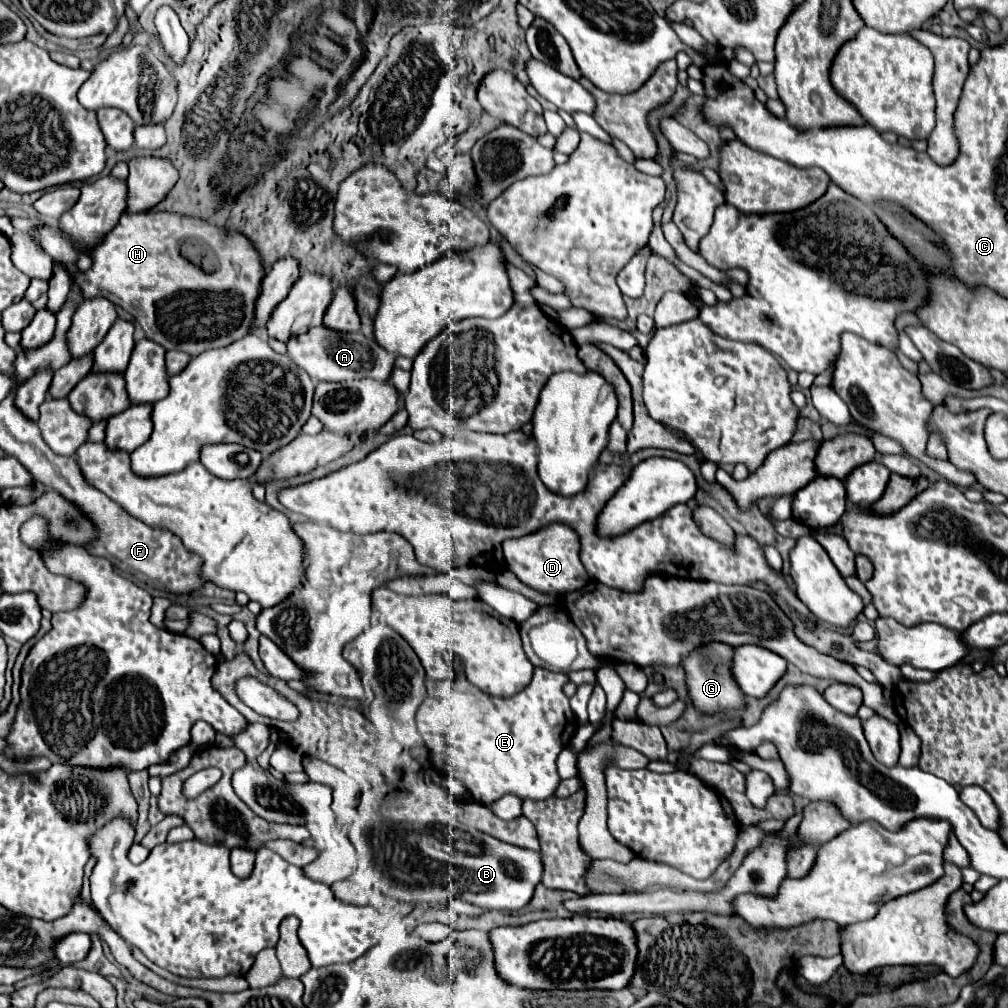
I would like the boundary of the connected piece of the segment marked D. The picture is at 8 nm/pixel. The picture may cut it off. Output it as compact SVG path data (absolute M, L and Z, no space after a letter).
M551 524L533 534L503 542L503 554L509 564L509 570L523 584L543 594L565 594L571 590L581 590L589 582L585 566L579 558L579 550L579 536L567 524Z

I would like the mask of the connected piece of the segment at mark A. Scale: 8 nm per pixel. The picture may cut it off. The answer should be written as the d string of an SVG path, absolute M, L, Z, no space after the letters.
M325 324L309 328L309 332L291 336L287 342L287 356L303 368L313 380L321 382L345 382L371 376L375 380L389 380L395 358L387 354L375 340L363 336L361 332L337 332Z

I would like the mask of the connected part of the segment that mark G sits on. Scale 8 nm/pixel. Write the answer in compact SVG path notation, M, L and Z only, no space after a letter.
M703 644L703 646L695 648L687 658L683 658L683 668L687 672L689 694L691 694L691 700L697 706L699 712L711 714L711 712L725 710L725 708L737 710L737 708L745 706L743 692L733 682L731 672L729 672L731 654L733 654L733 648L727 646L727 644Z

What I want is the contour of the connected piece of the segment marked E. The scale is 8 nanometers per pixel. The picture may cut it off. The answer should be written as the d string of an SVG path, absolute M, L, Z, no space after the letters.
M533 670L533 680L519 694L493 698L469 682L443 682L437 694L427 694L417 710L417 728L431 752L433 770L459 778L473 798L491 804L505 794L547 800L561 778L555 760L577 730L577 720L563 694L567 674Z

